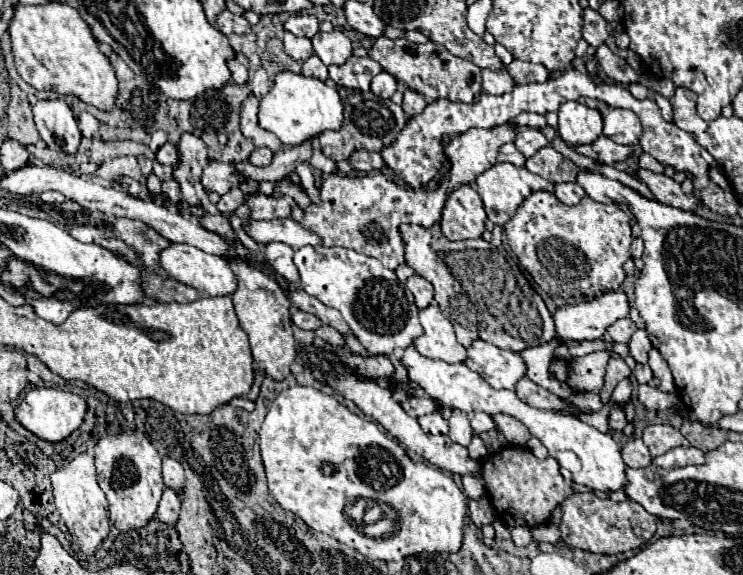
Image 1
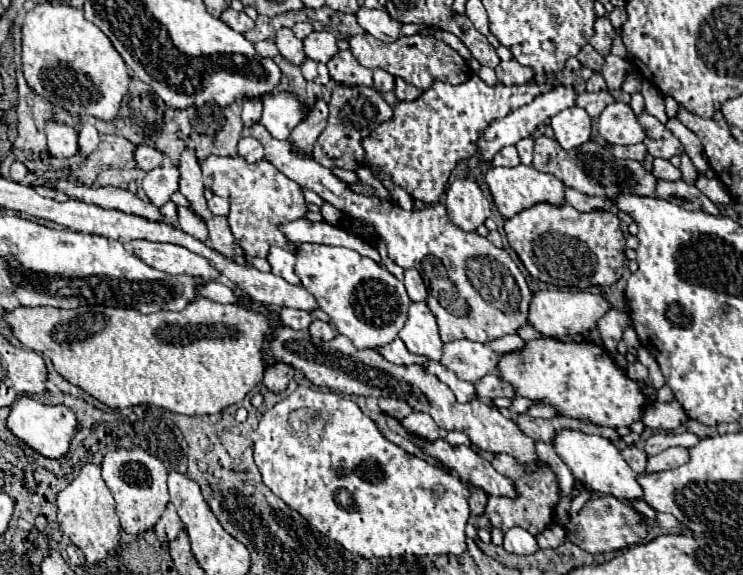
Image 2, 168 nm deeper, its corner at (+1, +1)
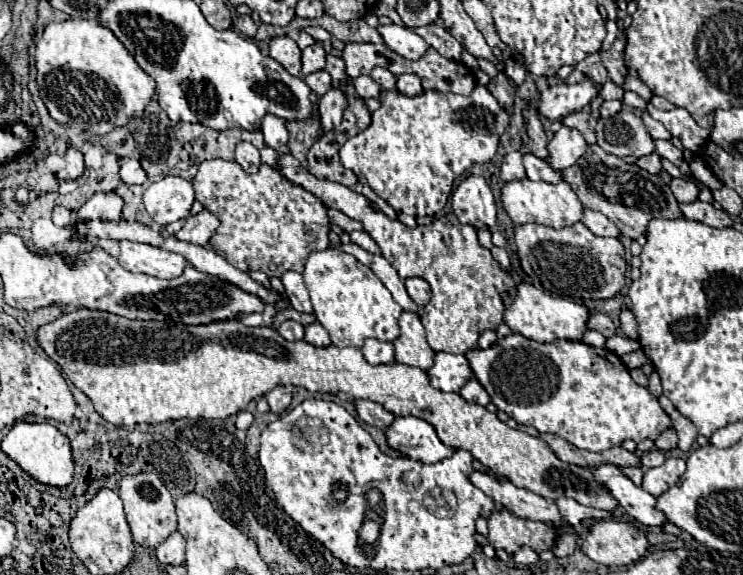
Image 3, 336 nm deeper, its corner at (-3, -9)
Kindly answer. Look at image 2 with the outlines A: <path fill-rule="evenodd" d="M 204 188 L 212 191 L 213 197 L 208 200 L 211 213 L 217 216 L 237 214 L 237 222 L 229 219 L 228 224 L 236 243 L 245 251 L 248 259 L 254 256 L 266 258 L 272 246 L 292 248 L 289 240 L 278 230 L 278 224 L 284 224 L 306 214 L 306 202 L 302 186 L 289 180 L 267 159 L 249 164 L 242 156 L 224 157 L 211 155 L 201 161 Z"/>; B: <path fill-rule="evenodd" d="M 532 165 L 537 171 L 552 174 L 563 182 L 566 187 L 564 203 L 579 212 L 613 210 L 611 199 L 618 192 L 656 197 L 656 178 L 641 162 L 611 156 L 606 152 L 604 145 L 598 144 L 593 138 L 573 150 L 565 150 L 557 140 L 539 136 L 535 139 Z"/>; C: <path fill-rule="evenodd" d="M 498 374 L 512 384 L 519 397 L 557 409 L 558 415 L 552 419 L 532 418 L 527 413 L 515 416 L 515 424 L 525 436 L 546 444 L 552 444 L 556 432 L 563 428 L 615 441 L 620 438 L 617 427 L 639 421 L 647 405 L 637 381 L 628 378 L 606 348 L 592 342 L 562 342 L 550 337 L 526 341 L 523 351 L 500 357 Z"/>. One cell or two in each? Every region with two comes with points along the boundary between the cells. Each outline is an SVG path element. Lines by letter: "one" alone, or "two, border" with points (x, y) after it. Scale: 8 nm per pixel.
A: two, border (215, 195), (221, 195), (227, 200), (229, 215)
B: two, border (566, 187), (573, 187), (589, 195), (600, 196), (610, 200)
C: two, border (558, 415), (568, 415), (571, 418), (580, 418), (615, 429)

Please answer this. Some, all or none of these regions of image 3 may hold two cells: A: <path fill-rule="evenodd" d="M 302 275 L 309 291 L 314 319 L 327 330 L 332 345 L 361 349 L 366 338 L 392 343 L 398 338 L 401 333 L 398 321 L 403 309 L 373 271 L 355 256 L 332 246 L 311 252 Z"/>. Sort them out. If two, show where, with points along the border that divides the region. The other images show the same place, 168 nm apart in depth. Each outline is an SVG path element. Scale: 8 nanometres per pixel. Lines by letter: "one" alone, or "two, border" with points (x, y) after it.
A: one

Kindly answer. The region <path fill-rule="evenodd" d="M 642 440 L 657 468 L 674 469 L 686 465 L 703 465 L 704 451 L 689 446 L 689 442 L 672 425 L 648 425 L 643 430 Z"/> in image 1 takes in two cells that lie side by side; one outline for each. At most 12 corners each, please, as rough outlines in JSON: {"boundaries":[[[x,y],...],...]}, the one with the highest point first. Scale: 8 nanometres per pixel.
{"boundaries":[[[648,425],[641,438],[652,458],[689,447],[672,425]],[[674,447],[652,459],[657,468],[703,465],[704,451]]]}

